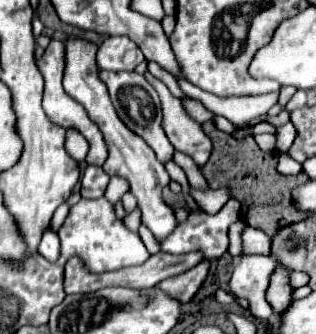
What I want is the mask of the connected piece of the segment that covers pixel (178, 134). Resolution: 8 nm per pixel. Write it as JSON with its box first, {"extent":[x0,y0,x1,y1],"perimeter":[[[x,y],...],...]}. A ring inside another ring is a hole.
{"extent":[145,71,213,167],"perimeter":[[[149,71],[145,73],[145,77],[149,79],[149,83],[159,93],[163,112],[162,127],[165,129],[165,135],[169,137],[171,145],[177,151],[183,151],[189,157],[193,157],[193,161],[199,167],[205,165],[209,155],[211,155],[211,147],[213,145],[211,145],[211,139],[203,133],[201,123],[197,123],[195,119],[189,117],[189,113],[185,113],[183,101],[173,97],[169,93],[169,89],[165,87],[165,83],[155,79]]]}

